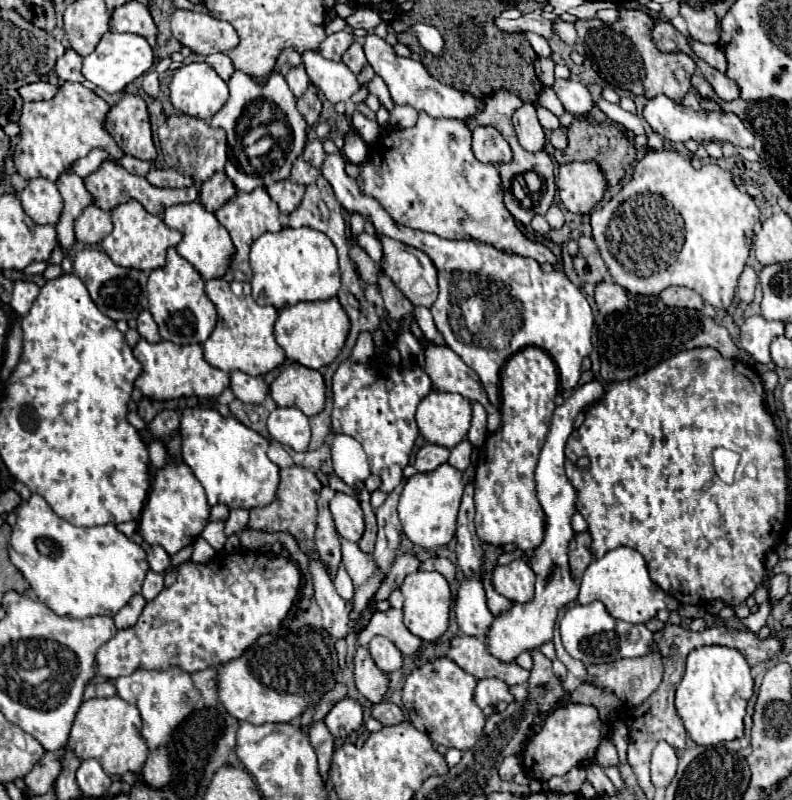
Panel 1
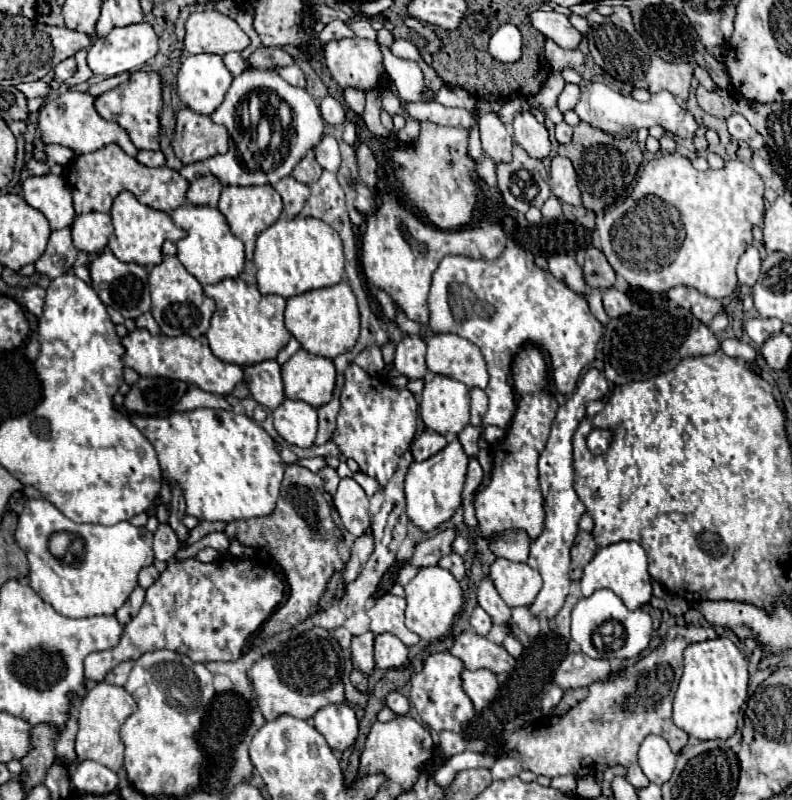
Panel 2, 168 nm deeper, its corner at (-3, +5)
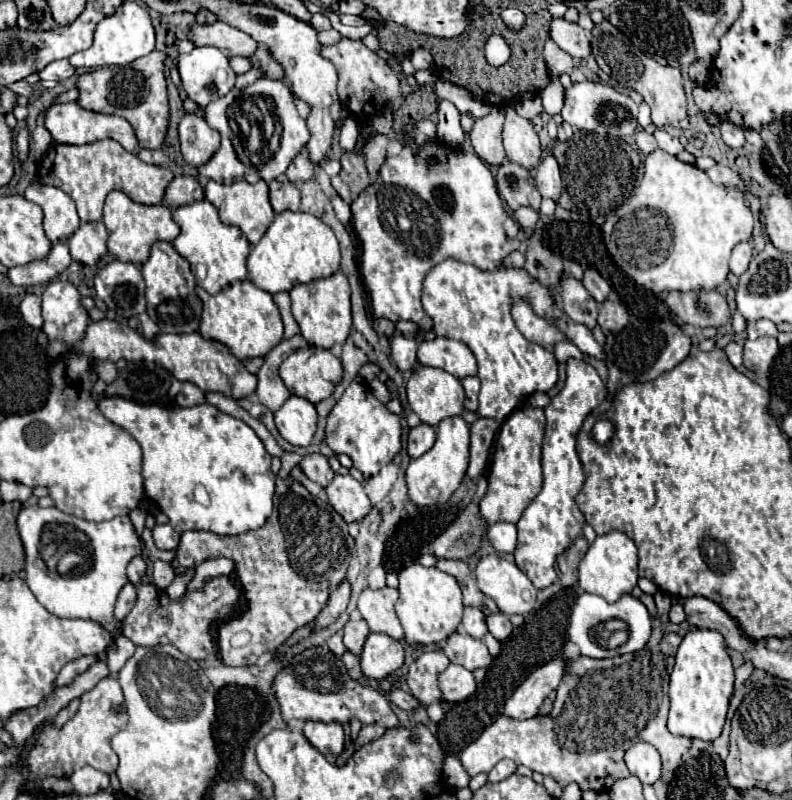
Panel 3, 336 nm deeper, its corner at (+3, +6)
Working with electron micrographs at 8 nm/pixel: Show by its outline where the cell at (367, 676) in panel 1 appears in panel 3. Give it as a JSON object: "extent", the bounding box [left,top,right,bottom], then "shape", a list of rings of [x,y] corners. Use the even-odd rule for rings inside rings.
{"extent":[343,619,371,655],"shape":[[[363,619],[361,621],[349,621],[345,625],[345,629],[343,629],[343,643],[353,655],[361,655],[369,633],[371,631],[369,631],[369,627],[367,627],[367,623]]]}

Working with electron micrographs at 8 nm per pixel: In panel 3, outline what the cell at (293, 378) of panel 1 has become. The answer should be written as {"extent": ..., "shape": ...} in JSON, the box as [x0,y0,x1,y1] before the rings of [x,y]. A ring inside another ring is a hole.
{"extent":[279,349,343,403],"shape":[[[297,349],[279,367],[289,393],[319,403],[335,391],[343,377],[341,361],[327,349]]]}

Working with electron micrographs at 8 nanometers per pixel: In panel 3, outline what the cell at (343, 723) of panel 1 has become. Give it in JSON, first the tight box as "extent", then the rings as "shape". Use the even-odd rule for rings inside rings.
{"extent":[303,721,345,755],"shape":[[[307,721],[303,727],[303,735],[323,755],[339,755],[345,745],[345,731],[343,731],[341,723]]]}

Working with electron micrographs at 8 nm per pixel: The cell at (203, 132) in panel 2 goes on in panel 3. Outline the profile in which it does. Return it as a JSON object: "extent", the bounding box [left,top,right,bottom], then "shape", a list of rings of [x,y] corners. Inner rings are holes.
{"extent":[179,113,221,167],"shape":[[[185,113],[179,123],[179,143],[183,159],[199,167],[211,159],[211,155],[219,149],[221,137],[215,129],[211,129],[205,119],[197,113]]]}

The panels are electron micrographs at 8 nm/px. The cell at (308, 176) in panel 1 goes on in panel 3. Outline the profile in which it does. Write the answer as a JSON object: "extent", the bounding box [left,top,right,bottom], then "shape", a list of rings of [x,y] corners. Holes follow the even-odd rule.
{"extent":[287,149,315,183],"shape":[[[303,149],[295,159],[293,163],[289,165],[287,169],[287,179],[291,183],[303,183],[303,181],[309,181],[313,175],[315,175],[315,165],[309,161],[309,155],[307,155],[307,149]]]}

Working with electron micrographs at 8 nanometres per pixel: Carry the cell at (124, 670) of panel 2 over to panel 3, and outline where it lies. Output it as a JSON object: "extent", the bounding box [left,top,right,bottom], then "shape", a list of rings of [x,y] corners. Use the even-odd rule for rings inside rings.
{"extent":[105,635,135,675],"shape":[[[119,635],[113,641],[113,645],[107,649],[107,657],[105,657],[105,663],[107,663],[109,671],[111,671],[111,675],[117,675],[133,653],[135,653],[135,645],[127,637]]]}

